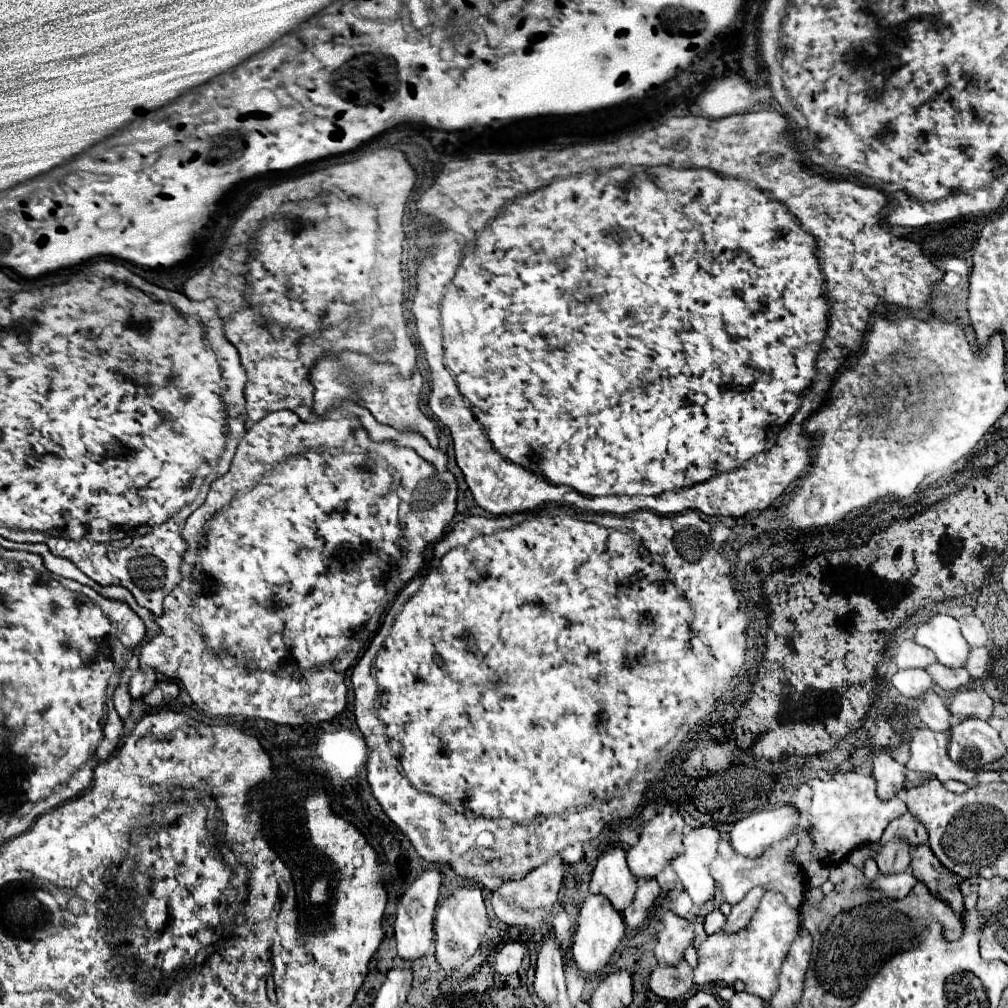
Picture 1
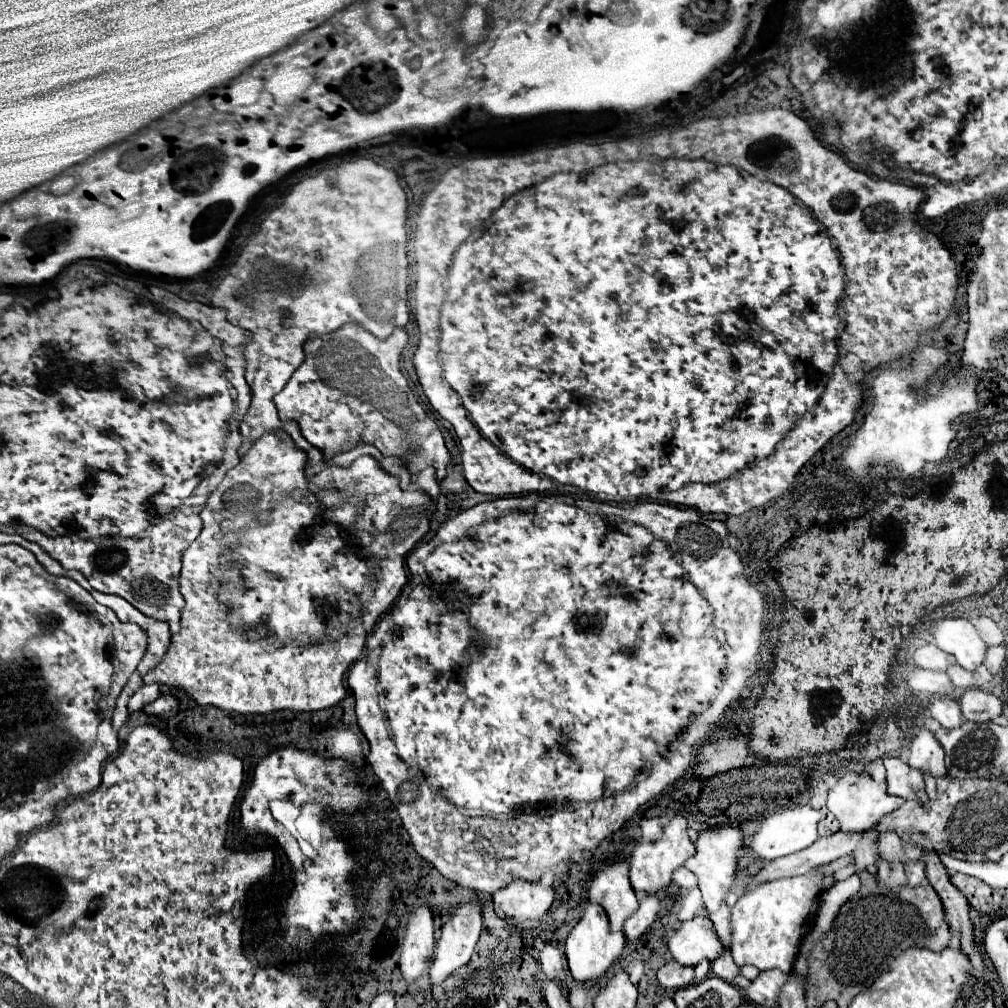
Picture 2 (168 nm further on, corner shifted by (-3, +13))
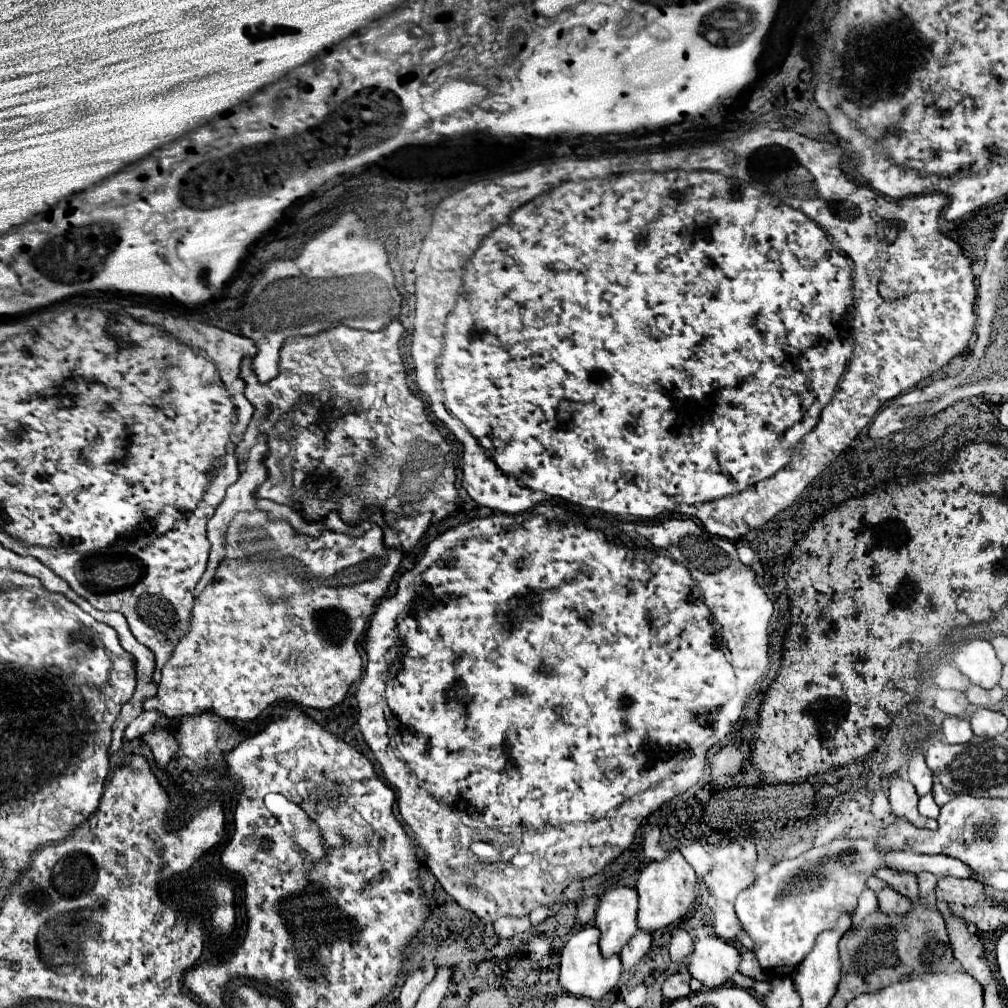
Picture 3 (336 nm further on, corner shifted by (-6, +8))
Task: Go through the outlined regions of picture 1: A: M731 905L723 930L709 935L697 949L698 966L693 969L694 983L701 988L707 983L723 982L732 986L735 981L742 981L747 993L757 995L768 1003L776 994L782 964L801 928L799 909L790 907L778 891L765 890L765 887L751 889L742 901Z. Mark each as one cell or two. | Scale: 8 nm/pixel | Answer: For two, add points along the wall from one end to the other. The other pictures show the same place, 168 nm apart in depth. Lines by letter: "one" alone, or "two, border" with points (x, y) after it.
A: two, border (765, 890), (757, 909), (746, 926), (733, 932), (723, 930)

